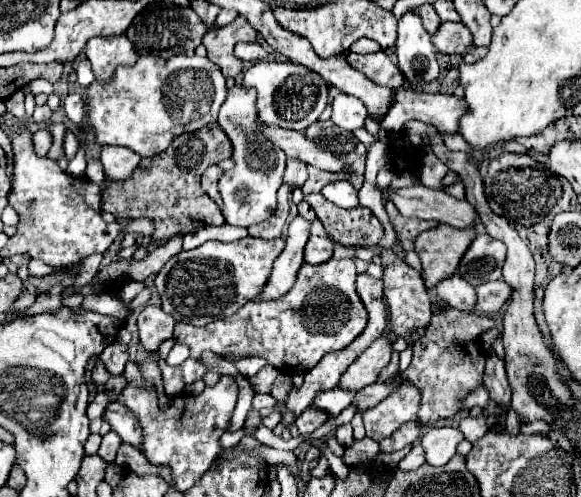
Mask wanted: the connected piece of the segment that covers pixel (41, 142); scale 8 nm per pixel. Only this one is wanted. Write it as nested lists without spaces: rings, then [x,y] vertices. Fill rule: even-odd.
[[[39,129],[35,135],[33,135],[33,149],[39,157],[45,157],[47,151],[51,149],[51,133],[47,129]]]

